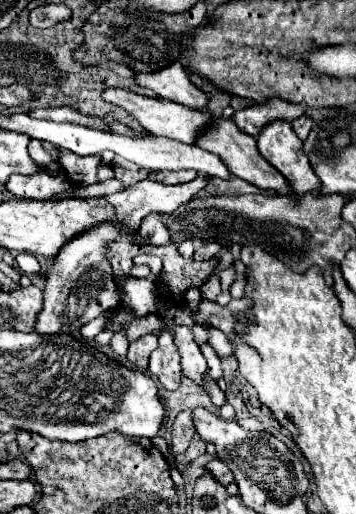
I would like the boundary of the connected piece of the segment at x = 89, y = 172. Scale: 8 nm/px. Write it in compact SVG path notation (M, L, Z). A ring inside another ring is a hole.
M59 156L57 160L67 172L67 180L77 186L87 186L97 182L97 166L101 156Z

